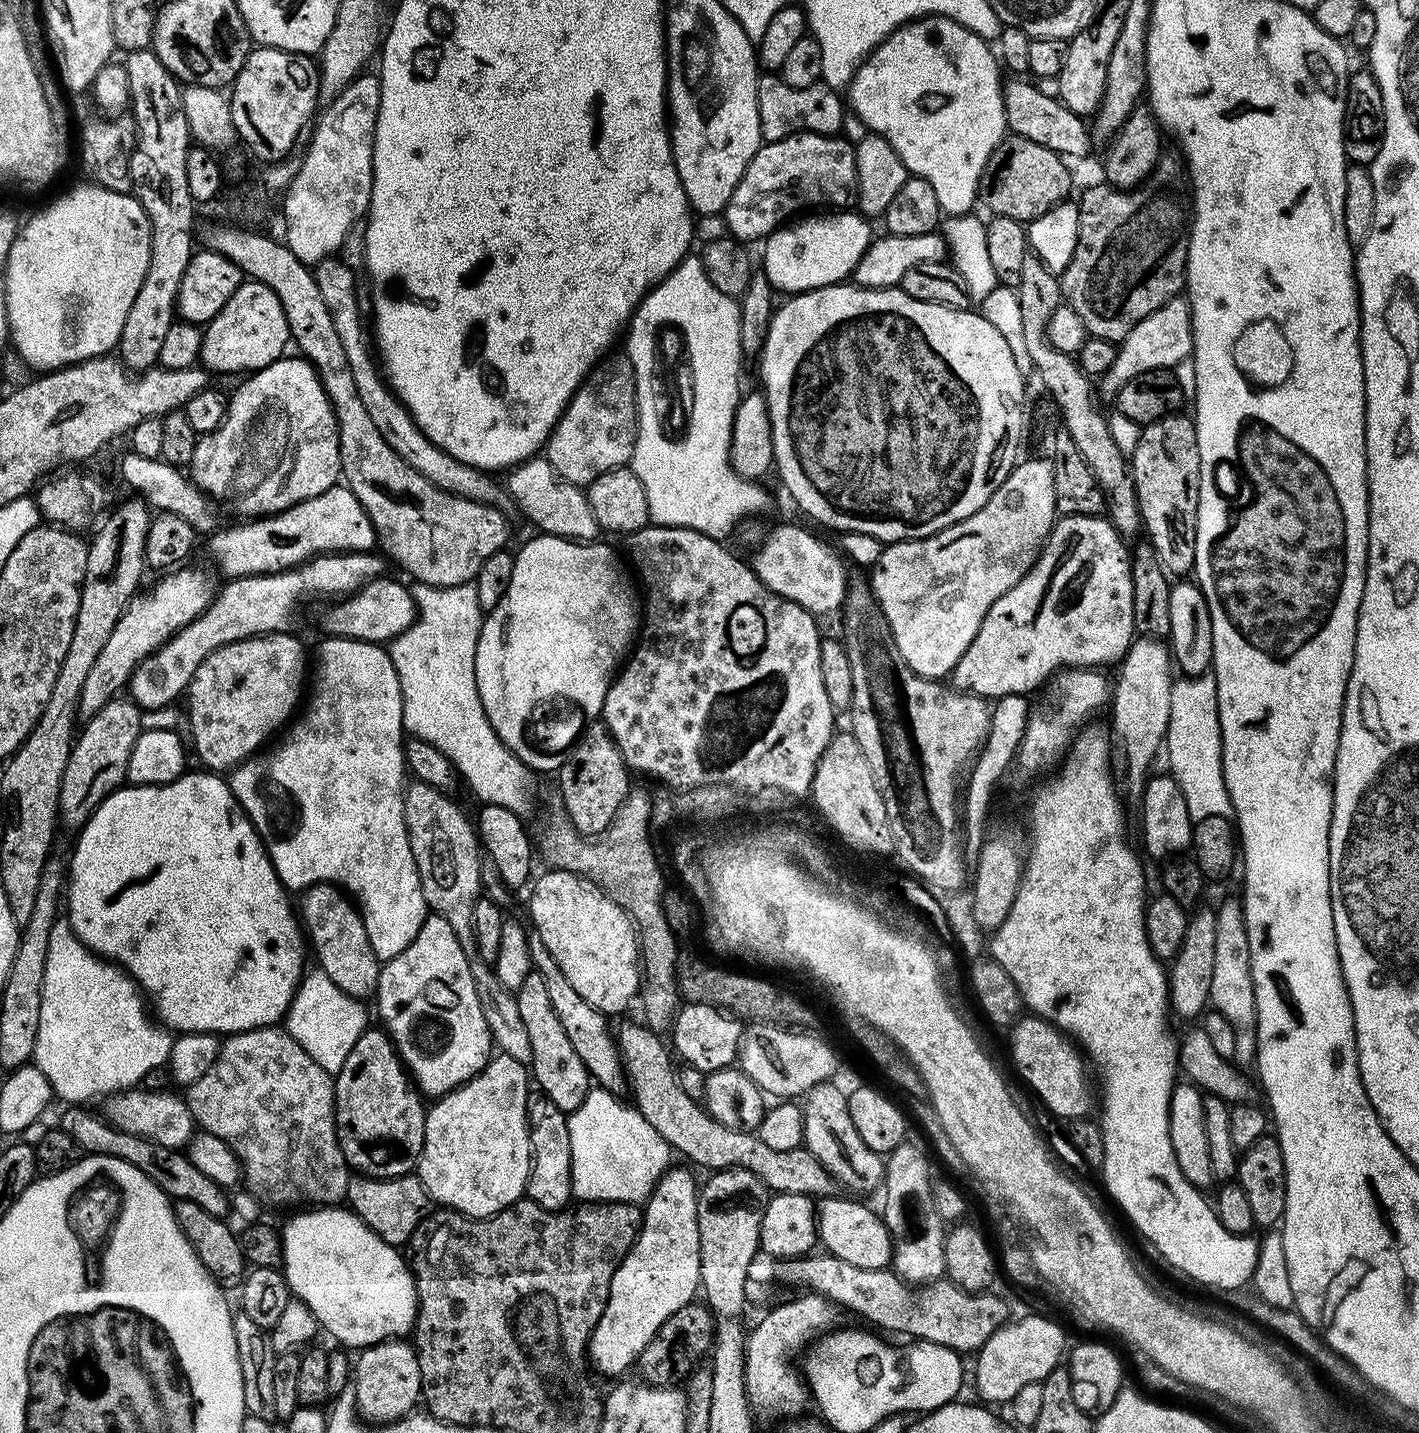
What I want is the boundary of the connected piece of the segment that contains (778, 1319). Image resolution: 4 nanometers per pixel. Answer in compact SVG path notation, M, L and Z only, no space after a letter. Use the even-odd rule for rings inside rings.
M804 1294L806 1296L800 1296L797 1300L788 1300L785 1304L780 1304L777 1306L773 1312L768 1312L764 1317L761 1318L760 1321L756 1324L756 1329L749 1331L746 1336L746 1343L744 1346L744 1386L748 1391L748 1398L753 1409L757 1408L765 1408L768 1412L796 1412L792 1414L800 1414L800 1412L804 1408L804 1403L809 1403L810 1400L810 1392L806 1387L805 1381L802 1379L801 1373L798 1371L797 1365L796 1368L792 1365L792 1359L796 1356L796 1350L804 1347L805 1349L808 1345L811 1345L813 1341L817 1339L821 1334L827 1333L829 1330L835 1329L837 1327L836 1324L836 1312L838 1312L837 1305L833 1304L828 1299L821 1299L816 1305L812 1305L813 1297L808 1294Z

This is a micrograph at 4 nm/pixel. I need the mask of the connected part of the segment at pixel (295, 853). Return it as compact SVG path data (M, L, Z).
M324 639L328 640L321 642L320 653L316 656L316 677L313 680L311 677L310 680L312 697L308 700L308 709L305 710L304 716L297 715L291 721L290 727L283 733L285 736L281 744L273 743L267 750L248 757L243 764L238 764L231 769L230 787L232 793L236 795L236 801L240 803L241 808L248 815L248 819L255 826L260 839L263 840L265 848L268 849L268 856L272 859L274 870L285 889L303 890L309 888L311 884L339 886L358 905L374 954L377 955L379 961L387 962L398 954L402 954L402 950L406 950L410 946L410 942L414 942L418 930L424 925L425 916L430 912L427 902L424 901L420 875L416 869L414 854L410 850L408 831L404 821L404 790L406 787L406 779L404 780L406 765L404 763L404 744L402 743L406 736L404 699L395 666L392 665L389 653L381 645L367 644L364 640Z

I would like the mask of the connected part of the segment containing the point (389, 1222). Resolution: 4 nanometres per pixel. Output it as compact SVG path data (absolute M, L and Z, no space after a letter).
M356 1174L348 1181L346 1204L366 1227L374 1230L378 1238L382 1238L382 1242L401 1246L400 1244L407 1245L411 1241L414 1230L429 1211L430 1197L416 1174L389 1180L376 1180L372 1176Z

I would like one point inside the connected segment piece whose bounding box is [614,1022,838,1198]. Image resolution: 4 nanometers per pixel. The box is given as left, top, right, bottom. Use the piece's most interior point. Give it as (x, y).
(684, 1124)

